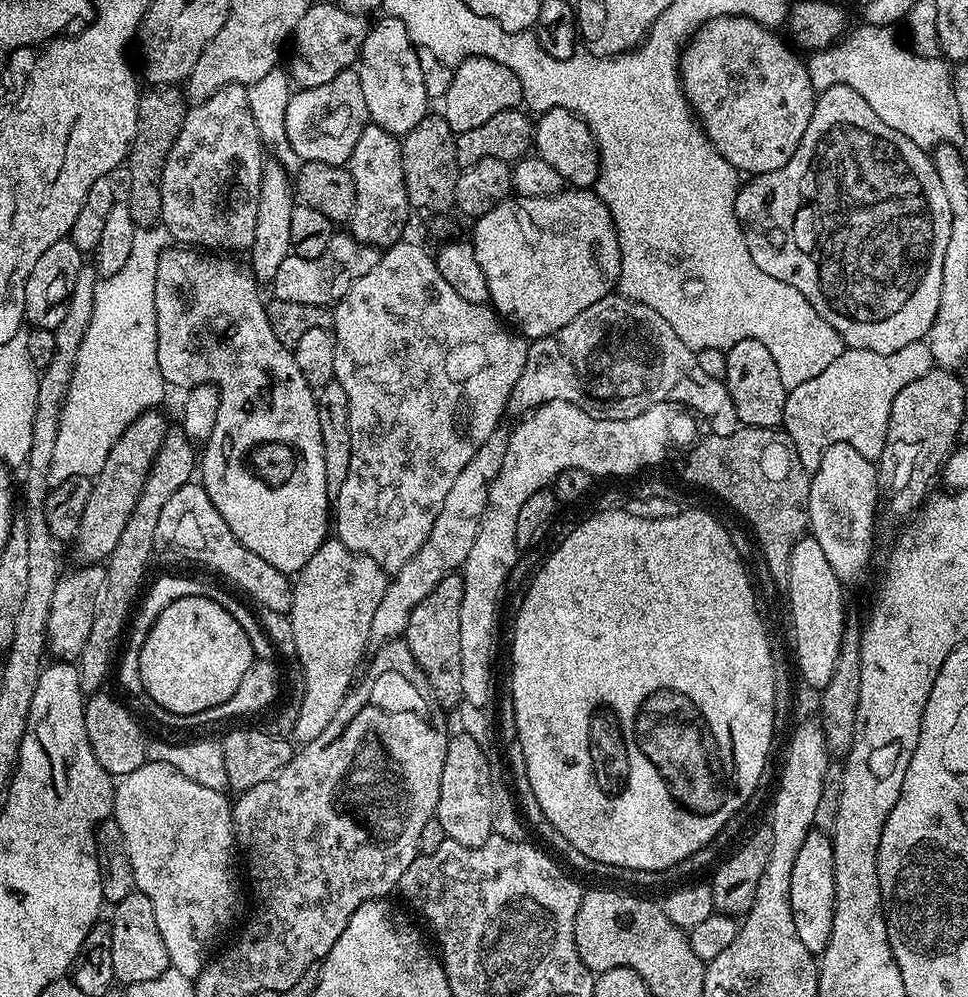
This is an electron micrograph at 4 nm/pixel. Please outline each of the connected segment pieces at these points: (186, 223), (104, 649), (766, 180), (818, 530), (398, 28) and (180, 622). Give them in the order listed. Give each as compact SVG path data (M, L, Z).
M227 84L201 104L192 104L184 113L182 130L170 146L166 166L162 170L162 214L160 224L177 245L197 250L215 250L220 254L247 253L254 242L257 229L258 204L264 167L266 145L254 126L250 114L248 90L242 84Z
M169 430L164 435L164 441L158 454L152 460L150 474L146 478L146 486L142 486L142 494L134 506L134 514L130 514L130 522L126 522L126 527L118 538L118 546L114 546L114 550L108 555L106 561L108 589L96 608L90 638L86 638L86 646L82 646L82 654L78 658L80 689L85 694L95 694L101 691L105 687L104 679L111 672L113 675L114 665L118 660L116 647L120 644L120 648L122 644L120 635L125 635L126 625L134 612L134 605L146 584L144 575L148 572L148 559L152 556L152 548L157 547L158 518L162 515L162 509L165 508L167 500L177 490L182 490L182 486L193 483L197 472L197 445L189 440L183 431Z
M844 84L834 85L817 95L814 114L810 114L810 126L806 126L806 134L802 134L802 142L798 142L798 150L794 150L790 162L778 170L753 175L749 180L752 180L749 184L748 181L741 183L736 194L736 217L746 238L750 258L754 258L758 270L770 274L770 278L778 278L778 282L786 282L786 286L794 286L794 290L798 290L798 294L802 294L802 298L806 298L806 302L810 302L810 306L834 326L849 348L874 350L874 354L894 354L894 350L902 350L902 346L910 346L910 342L927 337L934 314L938 314L938 297L942 294L942 257L946 254L952 219L946 190L938 179L931 155L925 149L905 134L886 126L858 91Z
M835 444L824 451L820 468L811 473L811 477L808 503L810 535L821 544L840 581L856 580L872 556L872 527L876 524L876 508L878 512L881 503L875 463L862 458L854 446Z
M385 15L383 19L369 27L368 36L360 47L358 71L369 121L402 138L414 130L414 126L418 126L424 116L429 115L430 101L422 82L422 66L418 62L417 47L406 26L390 15Z
M180 598L158 616L142 646L143 695L176 715L198 714L230 699L253 659L250 640L229 611L210 598Z

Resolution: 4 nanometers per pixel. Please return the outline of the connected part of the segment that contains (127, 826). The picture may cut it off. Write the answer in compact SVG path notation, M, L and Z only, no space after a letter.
M153 760L119 777L114 788L114 818L122 826L122 838L134 870L135 891L146 894L154 906L169 965L193 981L213 955L212 943L231 926L240 900L236 893L238 845L232 833L232 804L226 797L224 792L186 778L174 766Z

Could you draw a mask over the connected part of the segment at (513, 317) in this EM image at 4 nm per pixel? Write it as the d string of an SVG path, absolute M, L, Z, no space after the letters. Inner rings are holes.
M572 188L571 190L554 194L550 198L522 198L521 196L513 195L511 198L503 200L498 206L494 206L494 210L482 214L473 224L476 225L472 228L470 242L474 246L474 258L478 258L478 266L486 278L488 300L491 307L509 325L514 326L519 335L529 341L540 340L544 336L549 336L558 330L562 330L562 326L566 326L566 322L578 318L578 314L582 314L582 310L586 310L586 306L594 306L594 302L613 295L614 289L620 283L620 242L618 234L616 233L610 210L596 195L595 191L586 188Z

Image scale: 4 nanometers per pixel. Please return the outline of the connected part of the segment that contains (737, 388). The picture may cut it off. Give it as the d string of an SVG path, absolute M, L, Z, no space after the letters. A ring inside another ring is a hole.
M743 340L727 349L726 374L723 381L728 385L730 402L738 414L741 425L750 428L780 428L784 423L788 389L782 386L782 374L778 374L778 362L762 342Z

